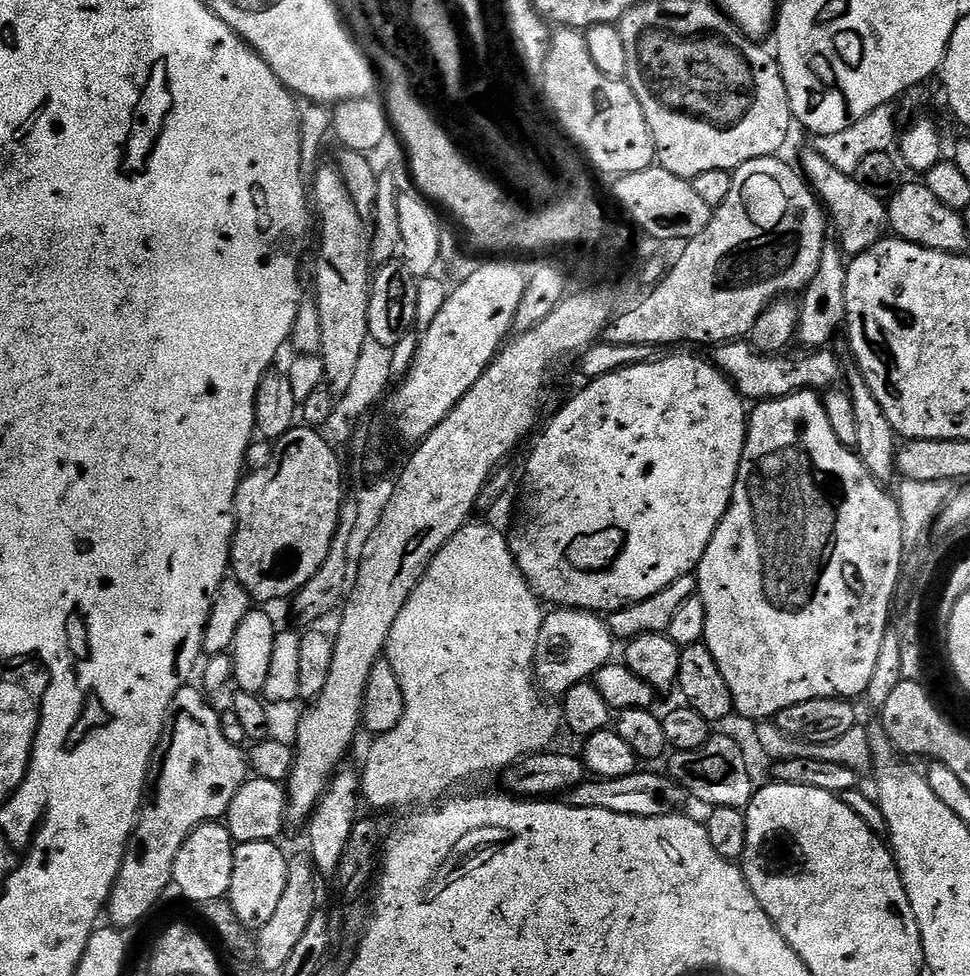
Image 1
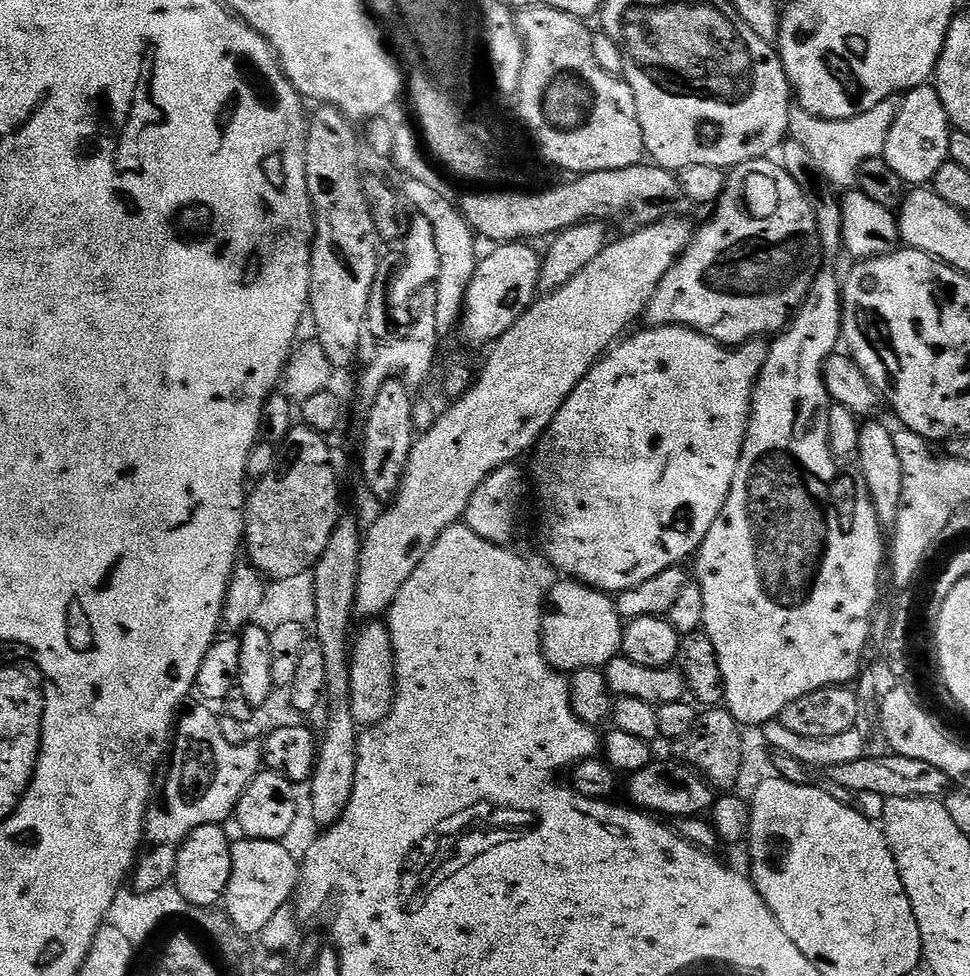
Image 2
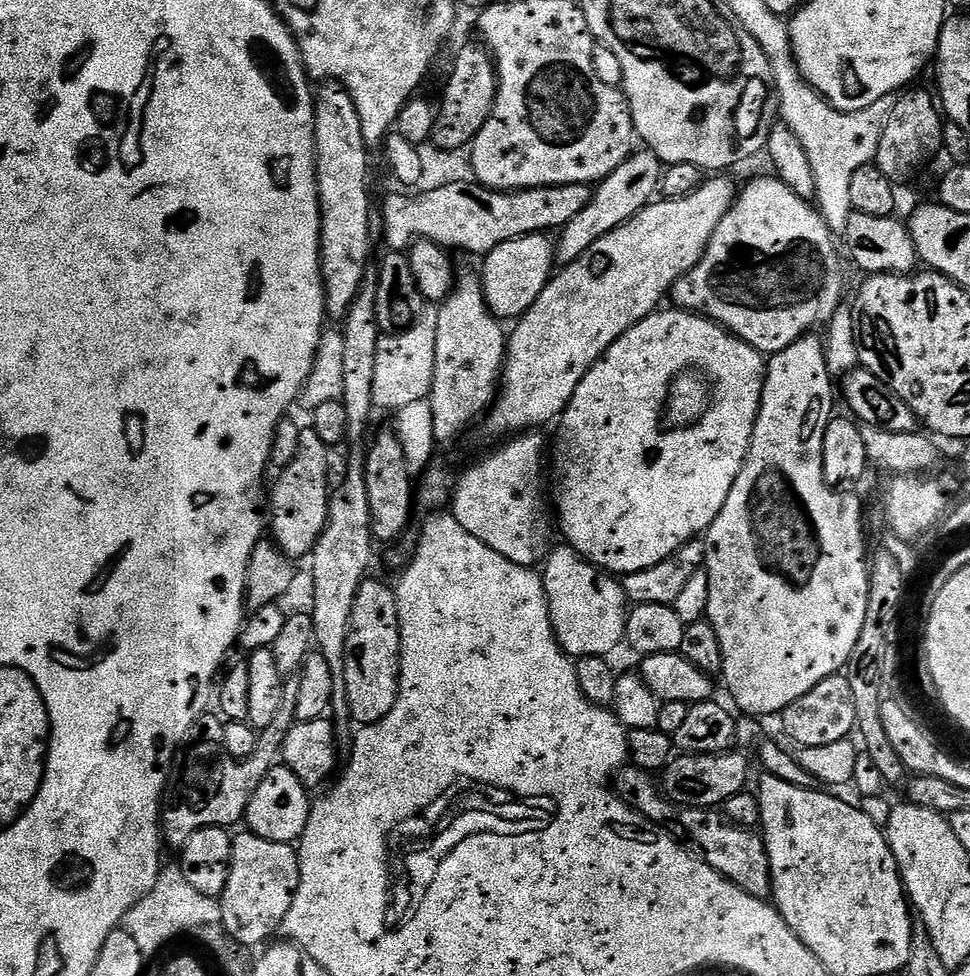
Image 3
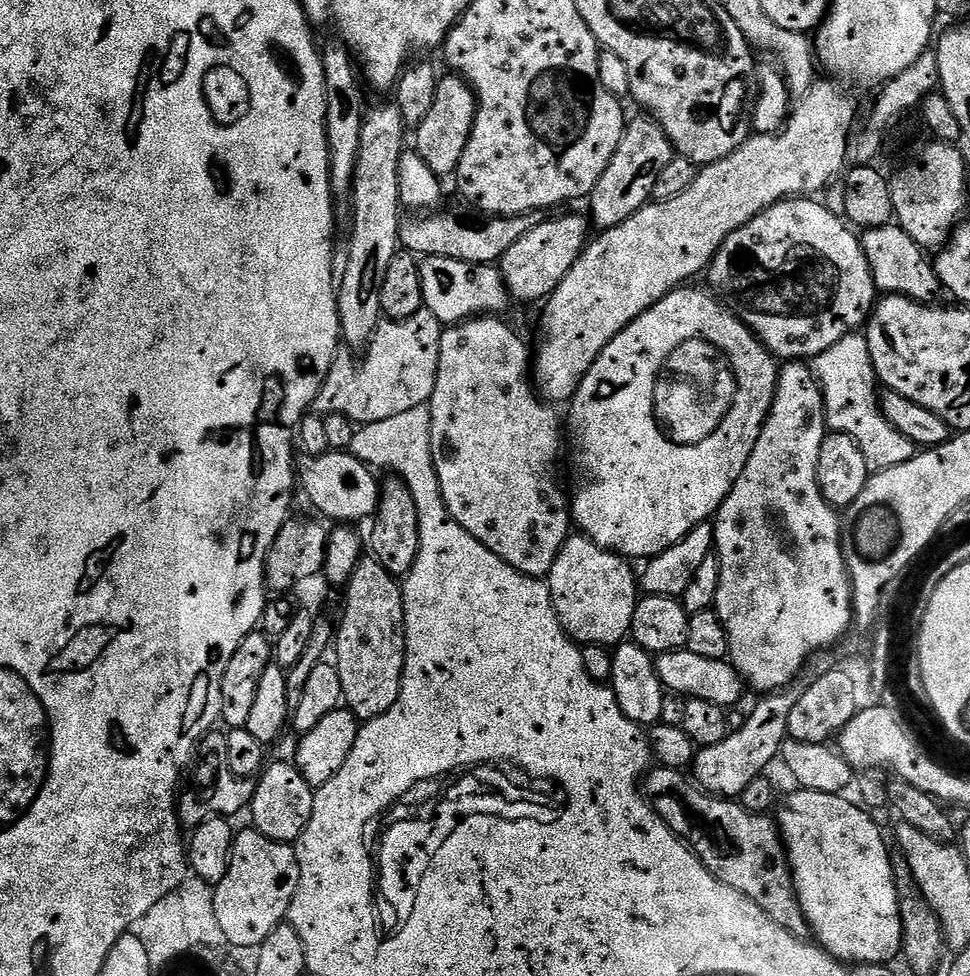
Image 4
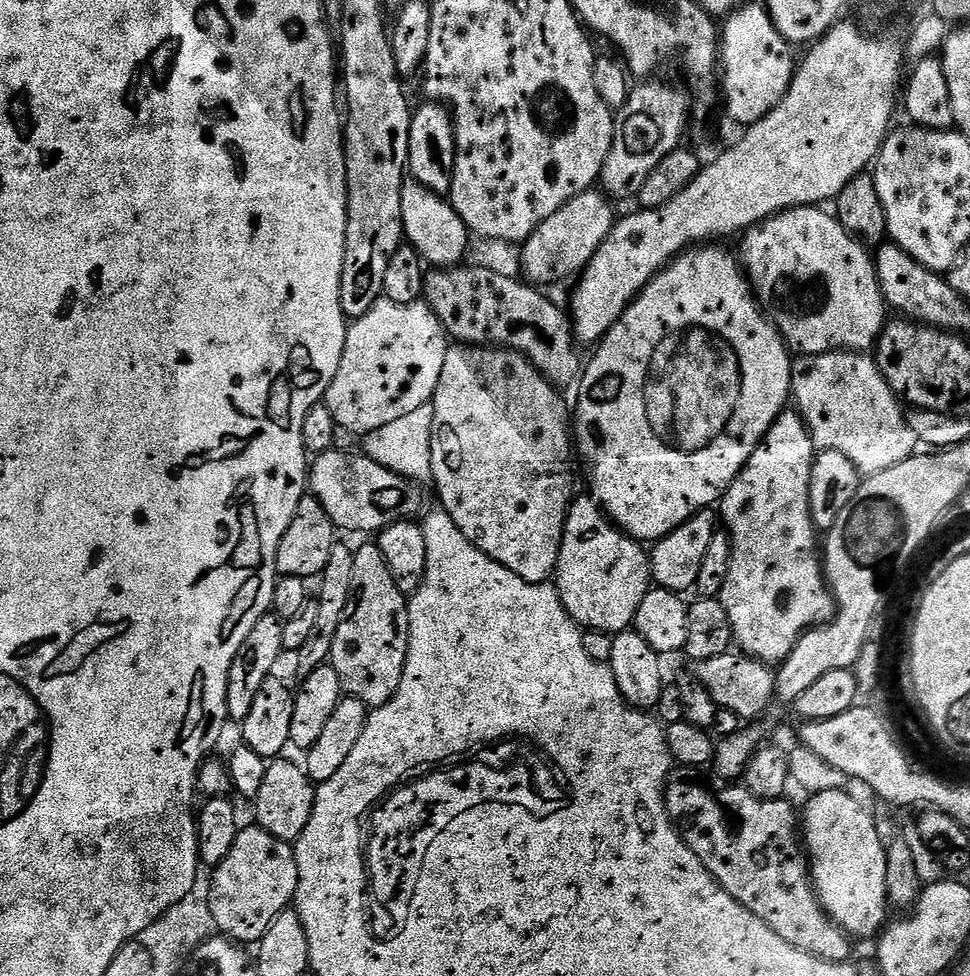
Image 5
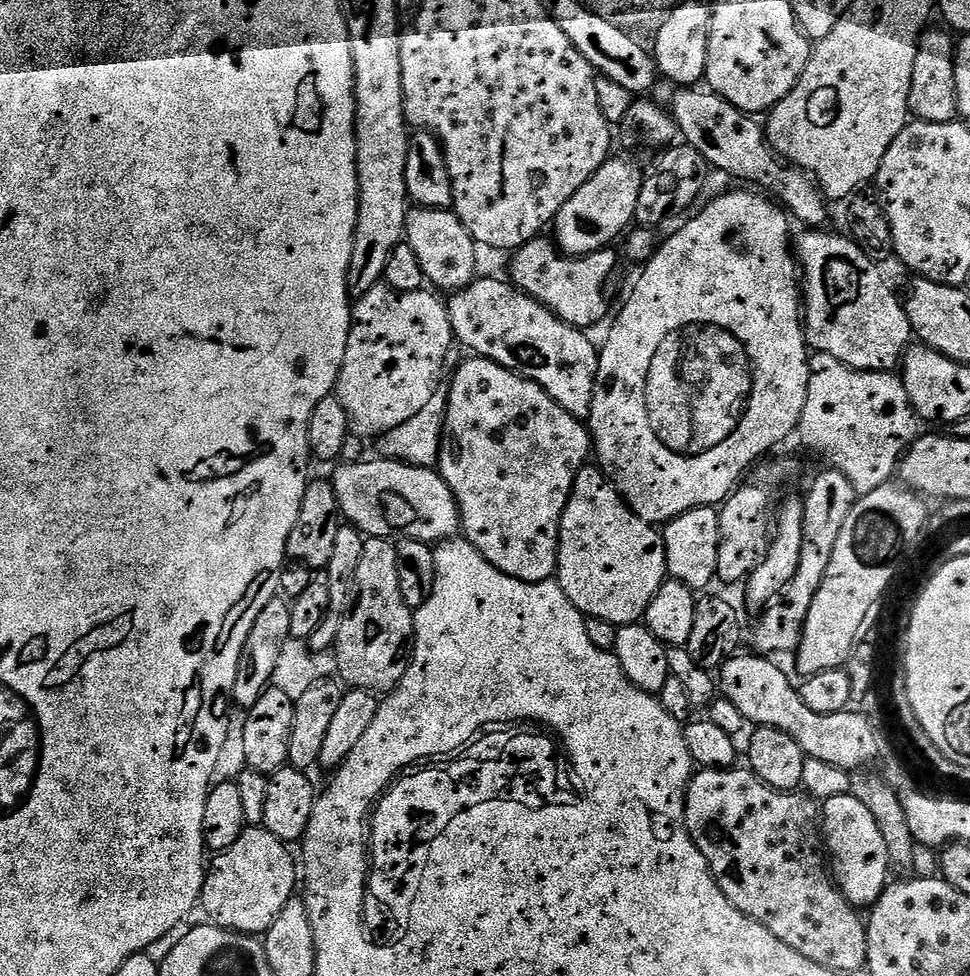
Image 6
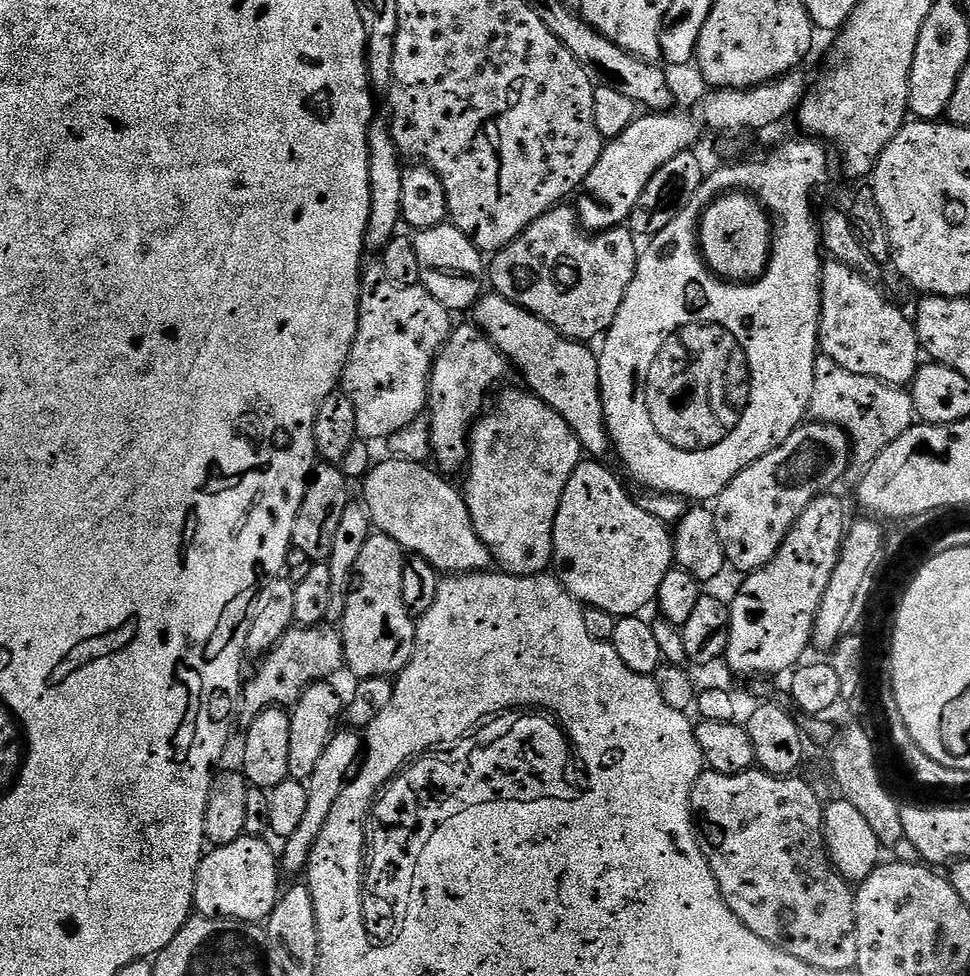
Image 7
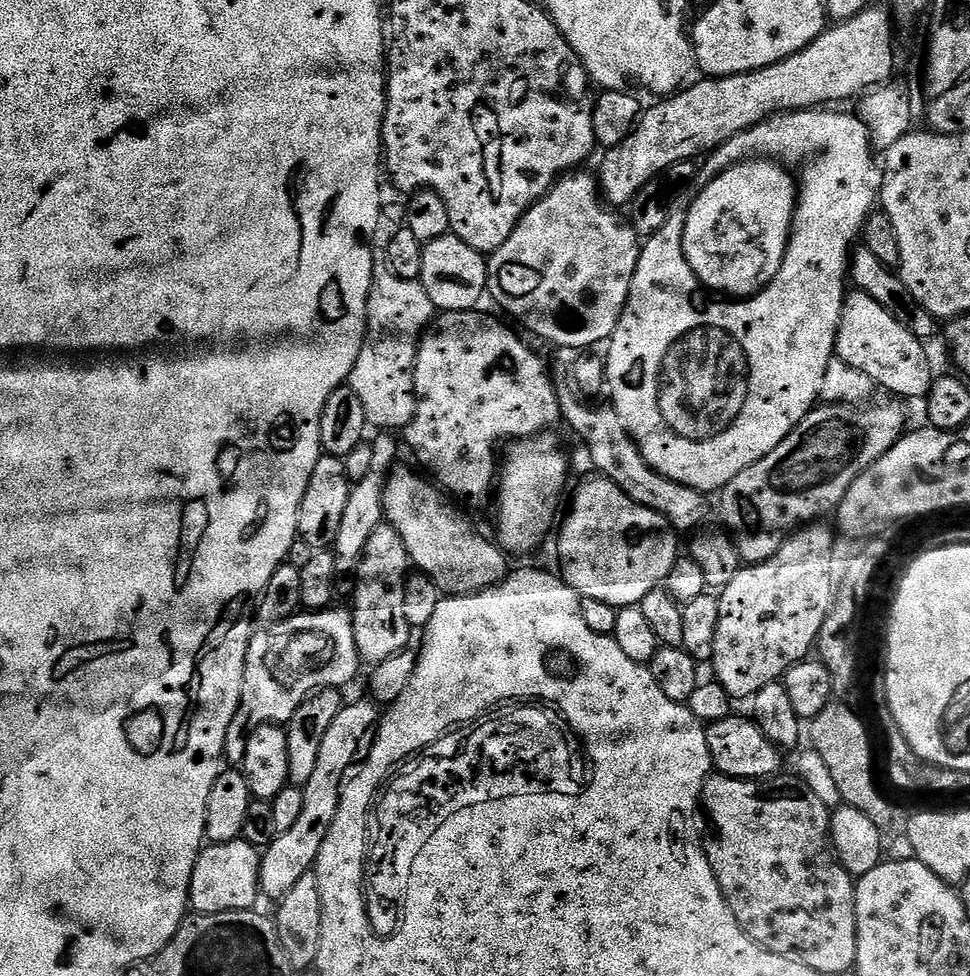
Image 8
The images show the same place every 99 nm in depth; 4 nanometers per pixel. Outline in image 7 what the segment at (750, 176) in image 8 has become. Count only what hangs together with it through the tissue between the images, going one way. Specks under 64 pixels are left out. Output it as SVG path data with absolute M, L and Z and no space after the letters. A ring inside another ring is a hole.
M725 193L705 209L698 229L700 251L708 267L721 279L751 282L768 267L771 256L771 219L764 206L749 193Z

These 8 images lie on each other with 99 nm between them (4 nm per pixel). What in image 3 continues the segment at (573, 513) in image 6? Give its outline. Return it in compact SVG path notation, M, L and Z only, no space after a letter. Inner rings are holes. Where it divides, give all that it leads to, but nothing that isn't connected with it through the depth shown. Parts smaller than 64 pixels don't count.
M553 547L542 564L542 579L546 598L548 599L548 613L556 640L560 649L573 658L581 656L611 657L611 652L625 639L624 631L628 625L629 602L624 596L624 585L613 573L605 572L583 556L578 555L572 548Z

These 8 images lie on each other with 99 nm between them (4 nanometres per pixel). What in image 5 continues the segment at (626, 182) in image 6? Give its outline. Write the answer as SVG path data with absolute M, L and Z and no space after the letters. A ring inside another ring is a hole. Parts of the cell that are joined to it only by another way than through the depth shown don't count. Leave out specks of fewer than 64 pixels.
M589 190L566 202L562 210L550 214L550 218L546 218L546 222L542 222L542 226L538 226L522 245L524 253L520 260L524 263L523 275L536 286L556 284L571 276L572 279L579 277L616 225L618 213L612 209L612 205L613 201L603 191Z

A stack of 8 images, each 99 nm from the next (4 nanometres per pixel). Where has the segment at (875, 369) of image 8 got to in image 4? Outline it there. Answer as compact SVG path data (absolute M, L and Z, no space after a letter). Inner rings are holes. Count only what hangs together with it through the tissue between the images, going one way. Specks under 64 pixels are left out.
M816 198L779 200L777 204L770 206L753 220L746 222L746 226L734 230L734 234L730 234L730 238L726 238L726 242L722 242L712 263L706 269L706 277L708 276L709 282L712 283L711 291L736 313L737 318L764 343L764 347L780 362L811 361L812 357L822 354L822 350L830 350L830 346L834 346L834 342L838 342L842 337L863 329L867 325L868 318L872 315L872 309L876 307L878 299L878 289L870 266L866 262L866 254L864 247L860 244L860 236L837 213L831 212L827 203L820 201L819 204L818 201L819 199Z

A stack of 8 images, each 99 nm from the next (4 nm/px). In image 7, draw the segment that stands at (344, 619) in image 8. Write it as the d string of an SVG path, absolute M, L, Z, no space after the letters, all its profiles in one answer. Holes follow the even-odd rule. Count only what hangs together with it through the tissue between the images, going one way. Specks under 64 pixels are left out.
M293 626L267 655L259 661L260 669L252 676L252 681L242 688L242 712L245 721L250 722L262 710L277 706L291 706L310 684L327 681L339 668L345 667L344 647L339 631L335 627L317 626L301 628Z

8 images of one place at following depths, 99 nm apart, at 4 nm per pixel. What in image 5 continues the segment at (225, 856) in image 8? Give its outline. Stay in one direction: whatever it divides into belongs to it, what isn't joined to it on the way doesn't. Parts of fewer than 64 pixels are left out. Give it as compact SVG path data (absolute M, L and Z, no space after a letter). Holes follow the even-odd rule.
M241 827L230 854L215 865L209 898L217 929L227 939L244 946L264 939L266 930L295 901L298 890L295 847L289 841L274 838L262 827L251 827Z

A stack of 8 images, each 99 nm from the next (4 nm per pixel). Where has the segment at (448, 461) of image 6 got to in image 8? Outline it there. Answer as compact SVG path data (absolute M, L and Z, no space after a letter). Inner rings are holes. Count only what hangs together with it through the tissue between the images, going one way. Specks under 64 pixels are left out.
M555 431L540 432L536 436L528 436L524 440L511 441L503 449L502 459L498 464L498 483L494 488L494 504L496 500L496 535L500 548L509 557L528 556L540 548L540 543L548 536L552 528L552 519L560 508L560 499L564 496L564 487L568 484L568 456L560 445Z

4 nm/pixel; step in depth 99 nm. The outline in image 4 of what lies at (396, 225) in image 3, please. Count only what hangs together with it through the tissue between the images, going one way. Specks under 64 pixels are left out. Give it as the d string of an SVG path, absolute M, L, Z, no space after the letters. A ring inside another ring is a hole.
M436 210L431 214L412 214L403 219L400 224L400 245L405 252L411 252L417 257L441 256L442 258L458 258L458 262L470 262L477 266L492 266L501 260L534 226L538 226L546 218L544 212L528 212L525 216L459 216L456 212Z

